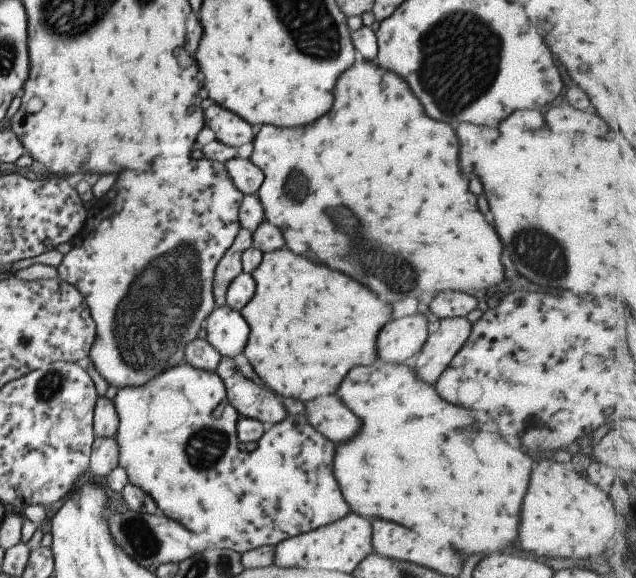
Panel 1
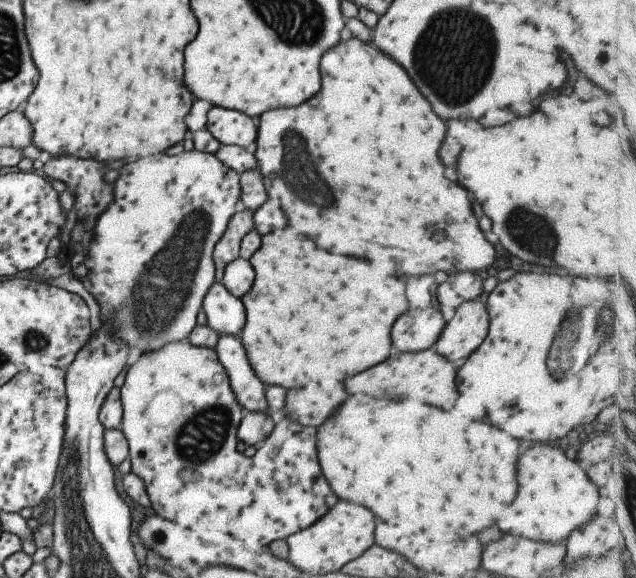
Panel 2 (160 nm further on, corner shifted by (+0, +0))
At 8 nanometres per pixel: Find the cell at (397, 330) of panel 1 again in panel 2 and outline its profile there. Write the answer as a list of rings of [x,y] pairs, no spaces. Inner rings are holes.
[[[439,308],[407,310],[391,326],[391,344],[399,352],[414,353],[433,346],[446,321]]]

